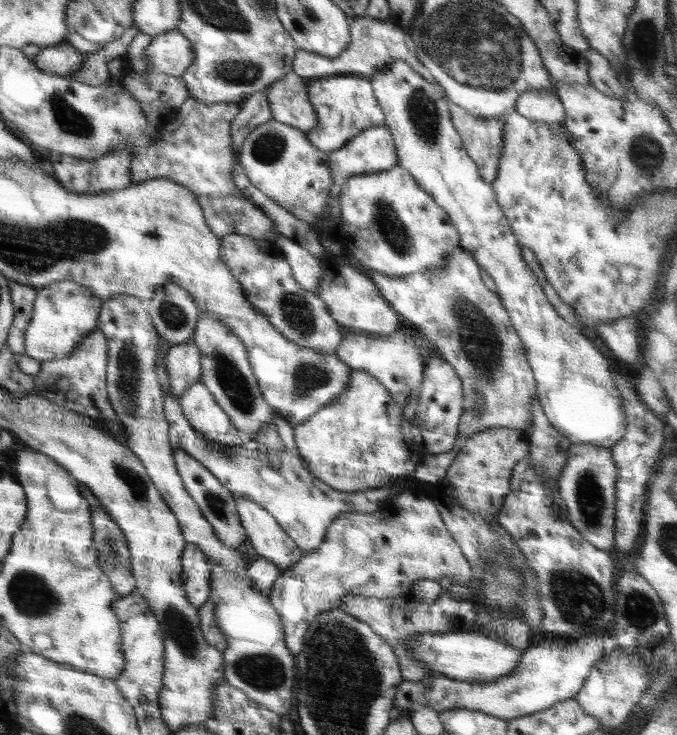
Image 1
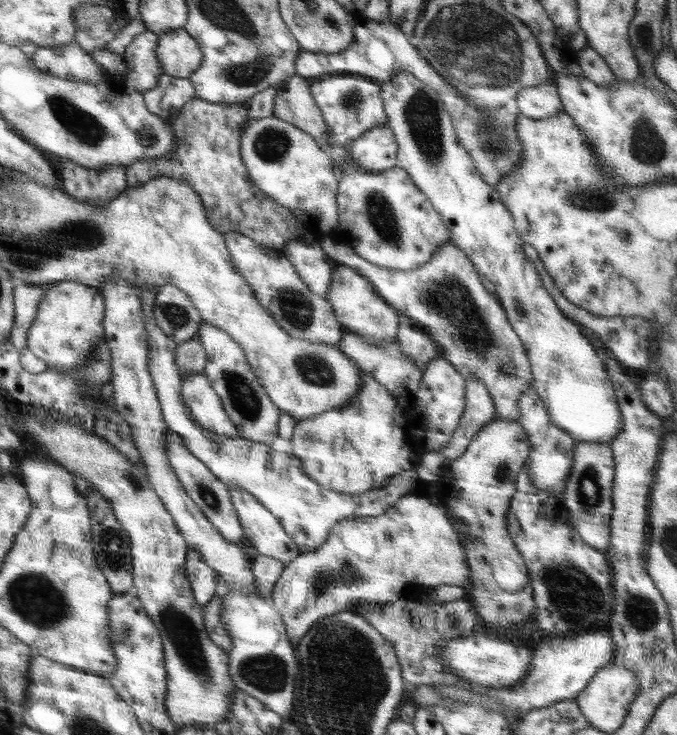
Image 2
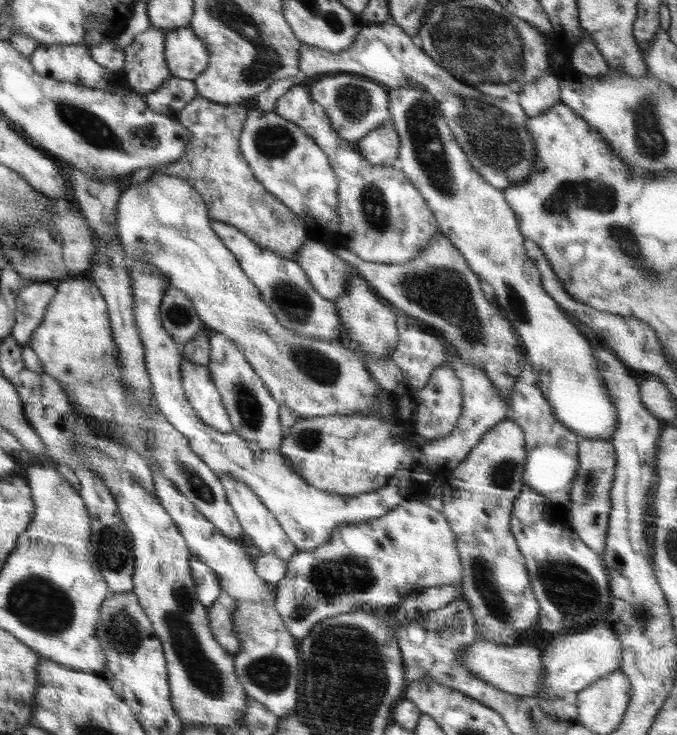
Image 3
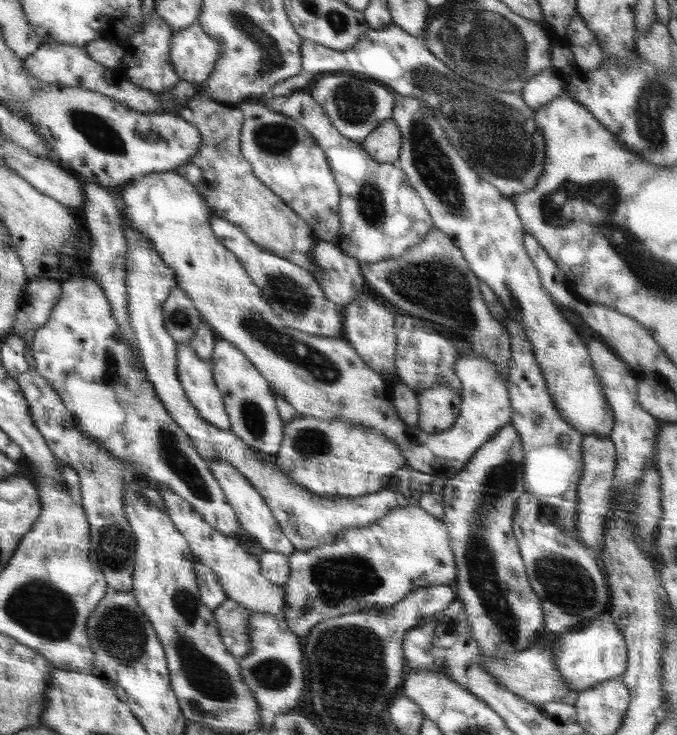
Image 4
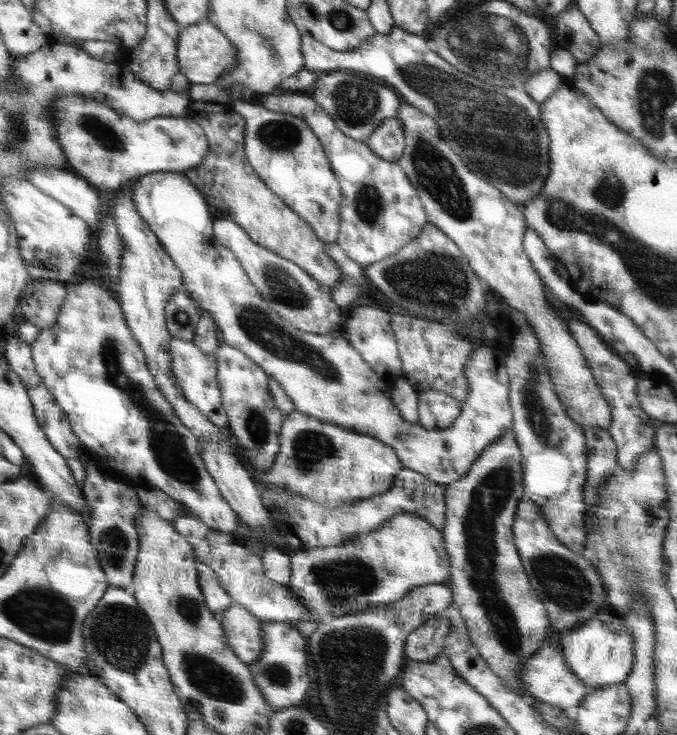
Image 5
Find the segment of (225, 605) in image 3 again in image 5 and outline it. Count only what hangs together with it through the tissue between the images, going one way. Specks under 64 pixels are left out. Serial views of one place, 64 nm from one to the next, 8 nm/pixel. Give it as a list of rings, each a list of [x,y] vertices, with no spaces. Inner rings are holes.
[[[235,601],[233,606],[217,616],[222,623],[226,643],[234,651],[234,655],[246,664],[258,662],[264,650],[262,621]]]

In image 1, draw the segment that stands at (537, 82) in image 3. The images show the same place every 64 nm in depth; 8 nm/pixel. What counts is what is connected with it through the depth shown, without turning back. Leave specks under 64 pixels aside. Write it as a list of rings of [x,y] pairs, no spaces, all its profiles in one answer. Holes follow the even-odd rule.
[[[532,89],[520,93],[516,111],[532,122],[546,122],[551,128],[565,121],[565,110],[555,89]]]

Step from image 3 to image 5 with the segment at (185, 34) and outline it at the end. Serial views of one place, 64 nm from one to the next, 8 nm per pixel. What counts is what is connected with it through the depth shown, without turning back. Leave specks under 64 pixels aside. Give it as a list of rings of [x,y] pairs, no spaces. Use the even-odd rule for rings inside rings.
[[[204,19],[193,25],[187,25],[180,31],[176,58],[180,70],[193,84],[212,84],[216,83],[224,72],[228,72],[230,68],[236,66],[236,48],[230,43],[226,33],[222,33],[216,25],[212,25],[210,21]]]

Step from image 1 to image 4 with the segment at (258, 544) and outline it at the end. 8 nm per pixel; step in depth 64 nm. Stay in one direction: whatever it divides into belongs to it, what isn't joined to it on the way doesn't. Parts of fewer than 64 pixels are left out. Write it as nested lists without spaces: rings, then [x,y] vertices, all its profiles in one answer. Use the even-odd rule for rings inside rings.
[[[217,458],[217,460],[213,460],[213,462],[209,462],[208,464],[209,470],[214,475],[214,478],[216,478],[218,486],[222,488],[228,504],[234,509],[239,525],[242,525],[244,530],[258,540],[265,551],[276,551],[277,553],[290,556],[295,551],[293,544],[282,532],[270,507],[266,505],[262,495],[258,493],[254,485],[238,471],[238,468],[231,466],[228,462],[221,460],[221,458]]]

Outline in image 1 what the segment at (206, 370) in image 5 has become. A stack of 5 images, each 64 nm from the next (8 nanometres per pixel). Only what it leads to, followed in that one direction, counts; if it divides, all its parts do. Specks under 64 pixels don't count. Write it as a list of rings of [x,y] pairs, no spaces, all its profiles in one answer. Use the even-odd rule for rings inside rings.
[[[198,380],[179,398],[182,413],[196,429],[198,435],[216,441],[224,447],[234,447],[250,439],[246,433],[238,430],[230,417],[216,403],[210,390]]]

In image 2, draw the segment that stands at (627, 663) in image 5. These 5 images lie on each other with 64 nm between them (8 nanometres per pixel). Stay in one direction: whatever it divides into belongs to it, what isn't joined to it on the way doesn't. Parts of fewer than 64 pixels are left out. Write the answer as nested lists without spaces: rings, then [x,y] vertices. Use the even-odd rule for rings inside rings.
[[[607,627],[602,629],[590,630],[588,633],[582,633],[582,636],[574,635],[574,638],[554,638],[548,644],[542,644],[538,648],[532,649],[532,658],[530,658],[530,672],[520,680],[518,686],[514,688],[494,688],[486,687],[486,694],[472,694],[466,692],[464,688],[450,686],[450,684],[436,684],[436,691],[442,693],[442,697],[448,697],[456,703],[478,703],[486,709],[498,711],[504,714],[504,709],[510,711],[522,711],[529,713],[532,709],[538,707],[547,707],[559,699],[572,699],[584,690],[594,674],[602,668],[606,668],[612,660],[615,660],[615,644],[612,635]]]

